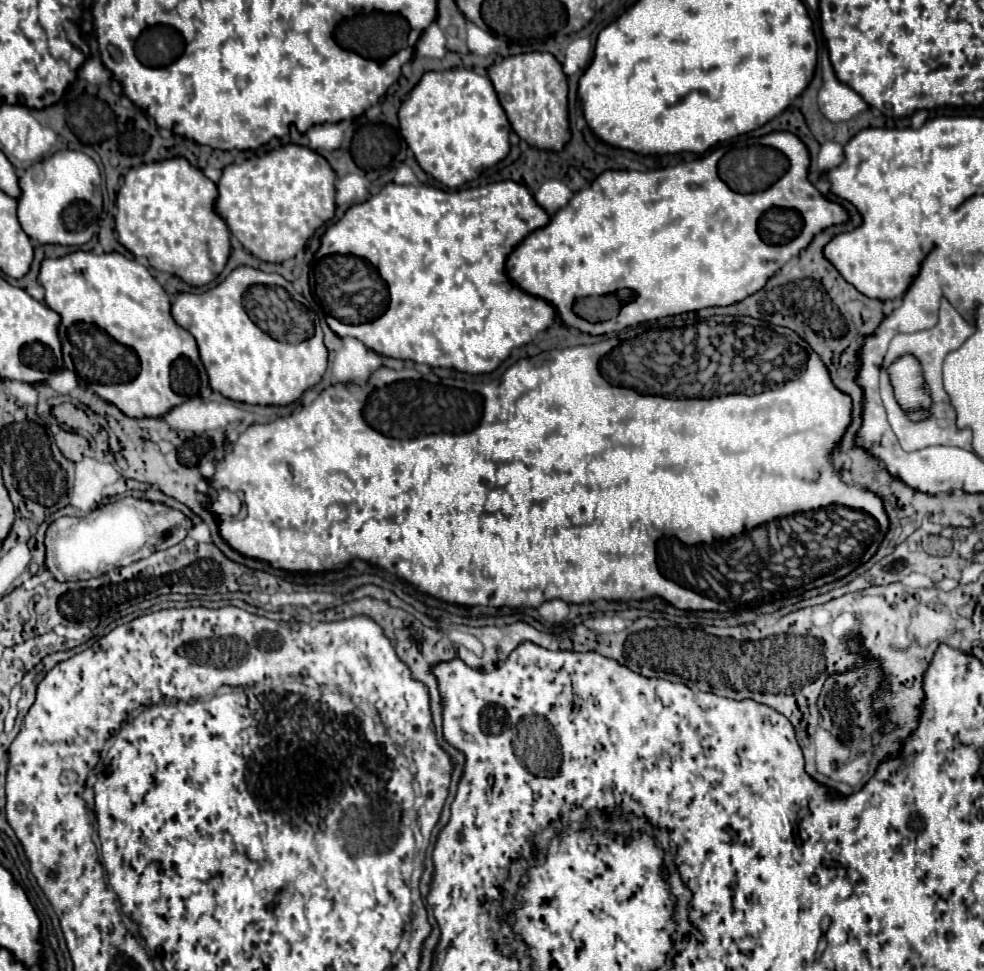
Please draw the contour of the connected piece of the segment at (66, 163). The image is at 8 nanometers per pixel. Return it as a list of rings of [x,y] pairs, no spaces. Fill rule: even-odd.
[[[60,150],[30,168],[26,168],[20,178],[20,198],[18,198],[18,220],[22,230],[40,244],[64,244],[64,246],[80,246],[86,244],[96,232],[102,216],[102,190],[100,190],[100,172],[96,162],[76,150]]]

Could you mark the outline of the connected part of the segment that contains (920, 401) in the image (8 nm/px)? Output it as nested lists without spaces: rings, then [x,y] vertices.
[[[904,354],[892,364],[884,366],[888,382],[894,388],[894,396],[900,408],[912,420],[924,420],[930,408],[930,388],[922,370],[920,360],[914,354]]]

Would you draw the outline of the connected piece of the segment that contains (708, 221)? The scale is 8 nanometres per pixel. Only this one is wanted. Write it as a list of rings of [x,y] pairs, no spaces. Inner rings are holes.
[[[772,132],[747,140],[747,145],[753,143],[780,148],[790,162],[786,174],[764,192],[746,196],[732,194],[732,190],[718,178],[717,149],[706,156],[680,162],[664,170],[608,170],[600,174],[590,188],[576,192],[570,204],[558,210],[544,228],[532,232],[516,246],[506,260],[508,278],[514,280],[520,290],[552,304],[566,328],[576,328],[592,336],[618,332],[640,322],[678,316],[700,308],[730,306],[748,298],[764,288],[764,284],[776,270],[782,268],[782,264],[804,250],[814,234],[832,224],[846,222],[846,212],[842,206],[822,198],[822,194],[808,182],[806,174],[810,158],[798,136],[790,132]],[[620,288],[632,288],[636,296],[624,304],[624,308],[620,308],[614,320],[590,324],[586,320],[578,320],[572,312],[576,298],[592,294],[606,296],[608,292],[618,292]]]

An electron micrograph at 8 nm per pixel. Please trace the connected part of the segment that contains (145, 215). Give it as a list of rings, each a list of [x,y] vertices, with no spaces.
[[[184,158],[130,168],[124,174],[124,184],[118,190],[116,198],[118,242],[136,258],[146,258],[154,270],[176,274],[192,286],[208,284],[222,272],[230,256],[230,232],[224,220],[214,212],[216,196],[218,196],[216,184]]]

